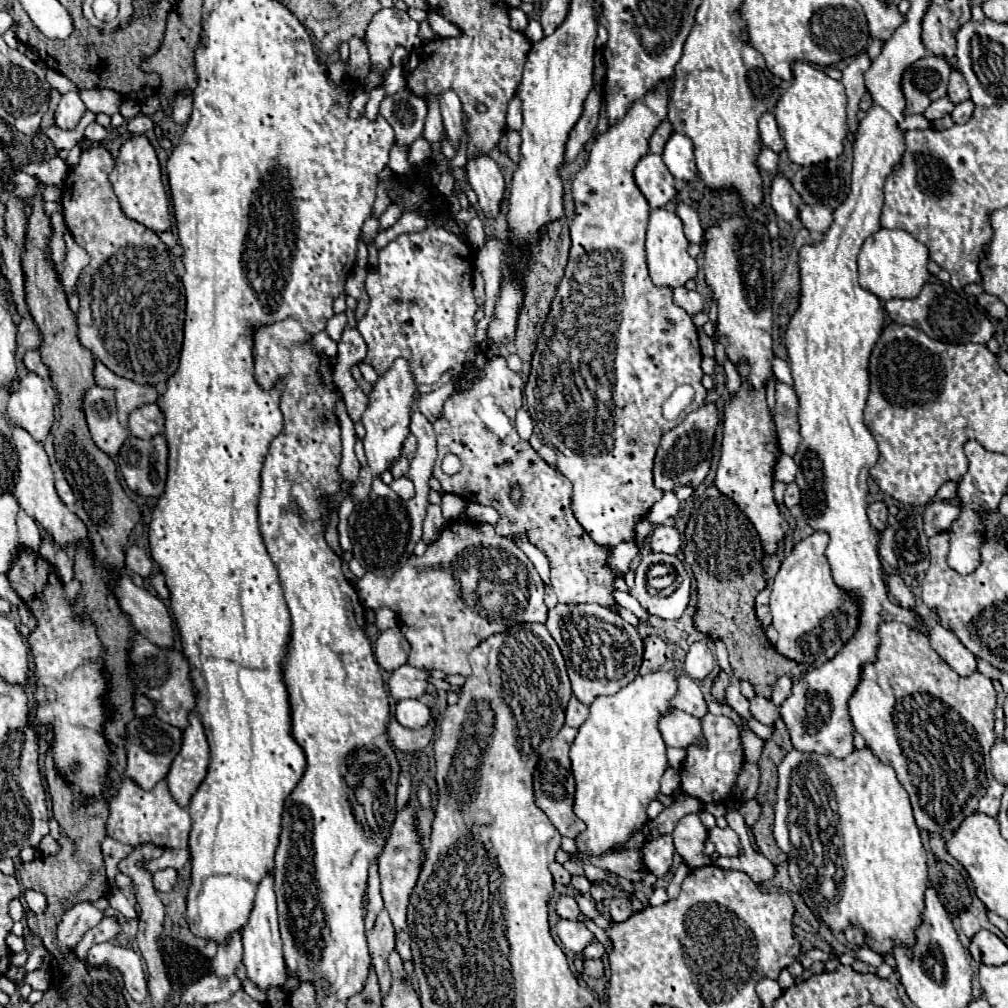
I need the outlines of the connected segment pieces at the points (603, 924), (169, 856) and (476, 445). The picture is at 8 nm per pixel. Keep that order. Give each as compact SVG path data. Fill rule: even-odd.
M581 893L575 895L575 901L577 901L579 909L581 909L581 911L583 911L583 913L585 913L597 927L601 927L601 929L607 929L607 927L609 927L609 921L599 913L595 901L591 901L589 897L585 897L585 895L581 895Z
M167 849L159 859L147 861L145 867L149 871L159 871L159 869L183 869L185 863L189 863L189 849Z
M503 357L485 363L483 371L485 377L469 391L453 393L453 397L445 401L441 417L433 423L437 435L437 461L433 475L439 479L443 493L455 493L467 501L497 509L501 519L497 521L495 531L499 535L507 539L525 537L549 559L551 585L559 603L597 603L617 613L619 605L613 597L613 583L621 573L609 567L613 553L611 547L597 545L579 525L571 509L573 491L569 479L547 465L515 429L511 411L515 409L515 403L521 407L523 397L523 381L519 373L513 373ZM447 453L455 453L461 459L461 471L455 475L445 475L441 471L441 457ZM509 483L521 483L525 491L525 499L519 505L513 505L507 495Z

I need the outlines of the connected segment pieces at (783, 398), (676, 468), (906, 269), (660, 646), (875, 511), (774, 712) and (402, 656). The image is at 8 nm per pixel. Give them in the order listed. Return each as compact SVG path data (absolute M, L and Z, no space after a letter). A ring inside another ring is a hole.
M777 381L777 401L775 401L775 425L777 425L777 439L779 447L787 455L795 455L797 445L801 441L799 423L797 423L799 399L791 385Z
M703 405L697 411L691 411L675 429L663 435L657 455L655 455L655 467L653 467L653 481L657 489L675 491L679 481L687 481L687 485L691 487L697 487L703 483L711 465L711 449L713 449L717 423L719 423L717 407Z
M879 229L865 241L859 253L859 283L881 301L915 299L929 279L927 261L927 249L913 235L901 229Z
M655 635L645 637L645 659L643 659L639 675L647 675L647 673L653 673L653 671L659 671L671 659L673 659L671 657L671 649L669 649L669 645L663 639L659 639Z
M873 501L869 507L867 507L867 515L869 515L869 523L877 529L877 531L883 531L885 529L885 523L887 523L887 507L883 501Z
M755 696L750 701L750 711L753 717L765 725L774 725L779 717L779 706L771 704L761 696Z
M399 627L379 633L379 639L375 643L375 657L383 669L395 671L397 667L407 663L407 655L409 655L409 643Z

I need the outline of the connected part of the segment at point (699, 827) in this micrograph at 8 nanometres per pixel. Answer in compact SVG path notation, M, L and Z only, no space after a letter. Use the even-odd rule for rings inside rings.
M689 813L689 815L681 817L677 821L671 837L673 837L677 853L689 865L689 869L711 863L711 859L703 855L703 843L707 841L707 829L701 823L697 813Z

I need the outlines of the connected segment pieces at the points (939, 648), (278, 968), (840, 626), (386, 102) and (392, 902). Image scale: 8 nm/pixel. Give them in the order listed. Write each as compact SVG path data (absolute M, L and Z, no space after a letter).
M939 621L929 629L929 639L931 639L931 647L959 675L971 675L975 671L975 667L977 667L975 655L957 639L957 635L953 635L953 631L943 627Z
M267 871L267 875L261 879L255 905L249 915L247 925L241 931L243 935L243 963L247 967L247 977L257 983L263 991L271 985L283 985L287 979L287 969L283 961L281 951L281 937L279 937L279 925L277 925L277 903L275 903L275 891L273 891L273 871Z
M817 531L797 543L781 563L769 601L773 625L779 633L779 641L775 645L777 651L791 661L811 663L815 667L833 659L845 647L845 643L859 629L861 617L859 597L837 587L831 577L825 557L827 543L829 535L823 531Z
M403 87L395 95L387 95L381 101L379 113L393 127L397 143L411 145L413 139L423 133L427 105L423 97L417 97L413 91L409 91L409 87Z
M405 807L405 811L401 811L395 817L395 823L391 827L391 833L387 837L387 843L383 847L383 853L379 857L379 875L381 875L381 895L385 901L385 909L389 911L395 931L405 929L405 911L407 911L407 903L409 903L409 895L417 883L419 877L419 865L421 865L421 845L419 845L419 835L413 827L413 809Z

